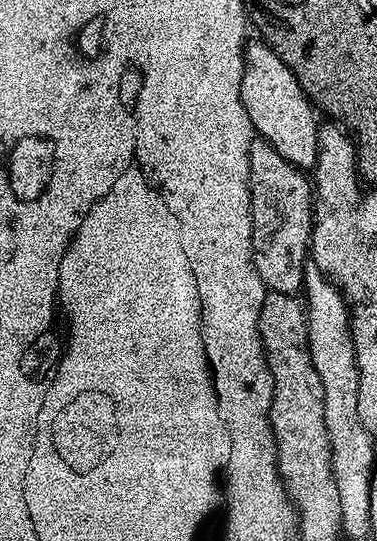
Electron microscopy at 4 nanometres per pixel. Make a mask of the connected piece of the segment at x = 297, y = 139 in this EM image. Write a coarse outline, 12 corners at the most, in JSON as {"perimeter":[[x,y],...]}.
{"perimeter":[[268,41],[245,47],[243,108],[299,170],[317,164],[315,107]]}

